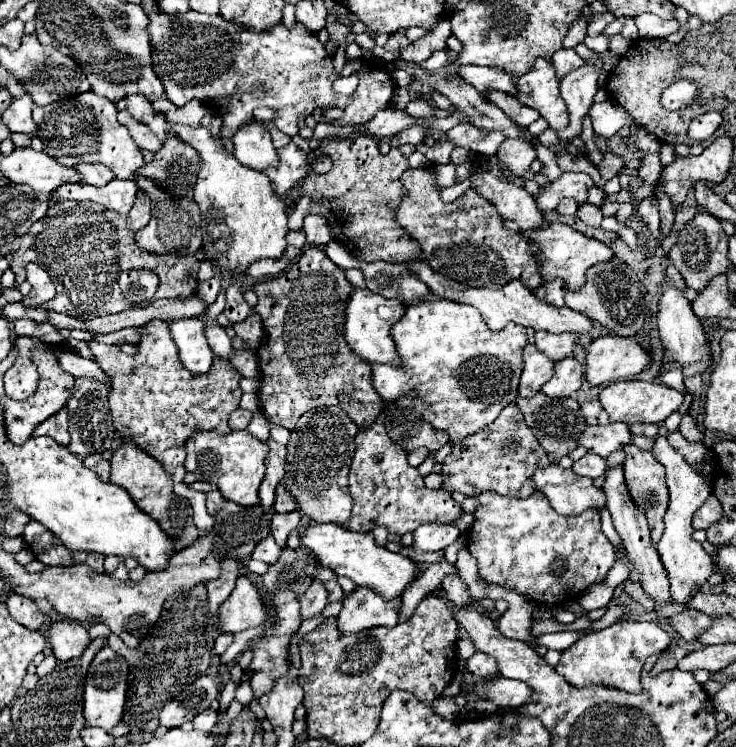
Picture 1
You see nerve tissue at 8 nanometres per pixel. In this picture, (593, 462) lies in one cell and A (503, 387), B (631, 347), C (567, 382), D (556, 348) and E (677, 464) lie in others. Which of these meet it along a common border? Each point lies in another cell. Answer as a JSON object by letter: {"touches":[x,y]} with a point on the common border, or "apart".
{"A":"apart","B":"apart","C":"apart","D":"apart","E":"apart"}

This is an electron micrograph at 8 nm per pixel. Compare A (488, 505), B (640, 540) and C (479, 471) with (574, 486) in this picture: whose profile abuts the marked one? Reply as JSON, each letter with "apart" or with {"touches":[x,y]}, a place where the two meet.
{"A":{"touches":[558,512]},"B":{"touches":[605,497]},"C":{"touches":[535,471]}}

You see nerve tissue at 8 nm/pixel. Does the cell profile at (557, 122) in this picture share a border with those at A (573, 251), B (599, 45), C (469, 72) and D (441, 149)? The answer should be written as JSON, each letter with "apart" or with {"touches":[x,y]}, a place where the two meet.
{"A":"apart","B":"apart","C":{"touches":[515,86]},"D":"apart"}

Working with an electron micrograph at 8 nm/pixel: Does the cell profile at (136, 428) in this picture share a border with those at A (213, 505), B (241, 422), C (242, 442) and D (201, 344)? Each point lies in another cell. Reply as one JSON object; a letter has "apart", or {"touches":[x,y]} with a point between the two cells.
{"A":{"touches":[206,506]},"B":{"touches":[228,418]},"C":{"touches":[194,433]},"D":{"touches":[179,355]}}

